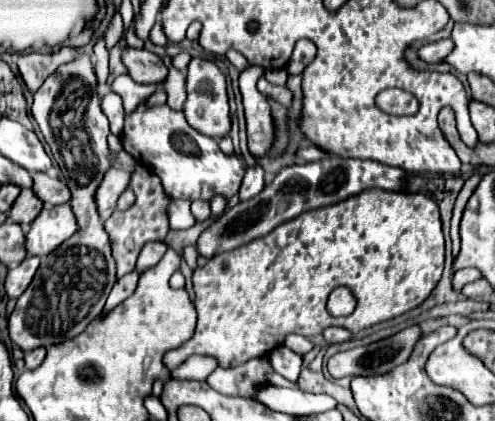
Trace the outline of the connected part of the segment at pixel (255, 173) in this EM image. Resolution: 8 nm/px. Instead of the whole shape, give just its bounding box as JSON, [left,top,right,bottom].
[239,166,265,202]

